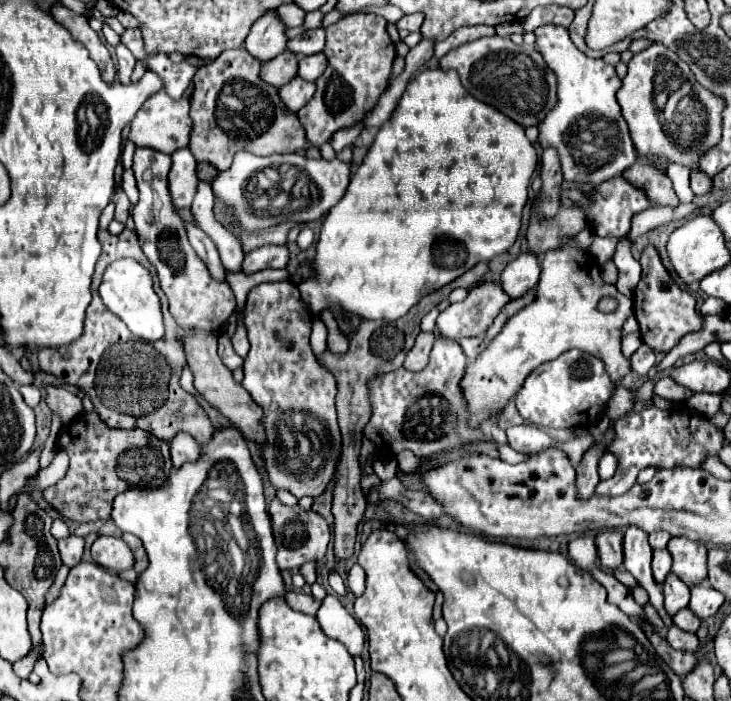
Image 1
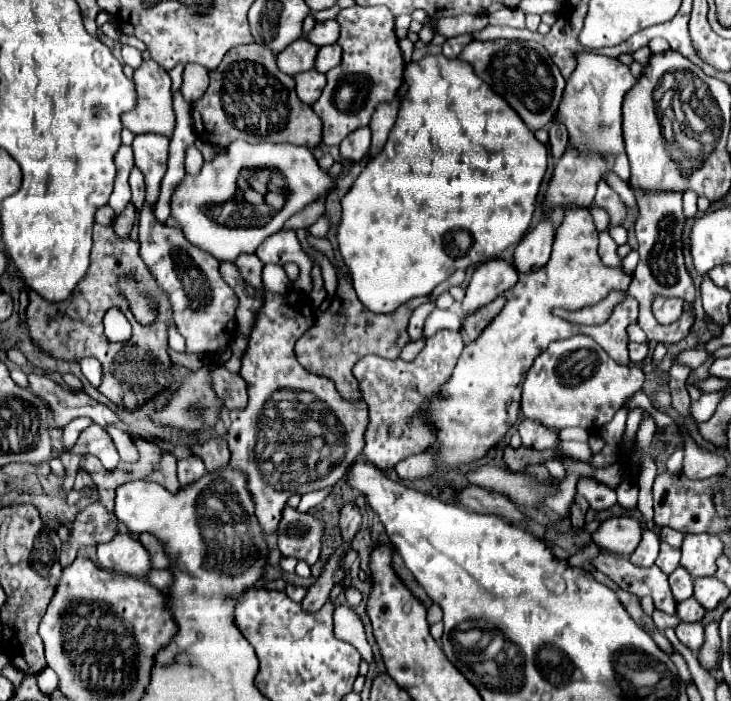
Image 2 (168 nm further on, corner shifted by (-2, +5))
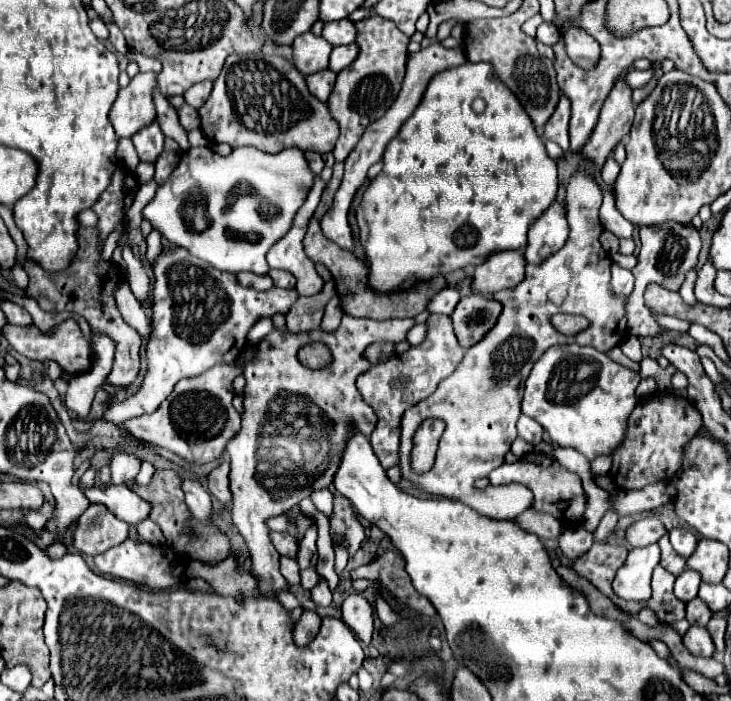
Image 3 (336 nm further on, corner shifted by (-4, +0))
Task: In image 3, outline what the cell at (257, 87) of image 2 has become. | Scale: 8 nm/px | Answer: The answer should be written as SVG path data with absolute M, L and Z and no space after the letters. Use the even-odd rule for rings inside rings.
M231 54L213 82L209 100L197 110L201 118L201 130L207 140L227 142L229 146L255 146L267 152L279 152L289 146L311 152L331 152L339 126L333 122L327 104L315 96L309 100L305 76L295 70L291 60L275 54Z

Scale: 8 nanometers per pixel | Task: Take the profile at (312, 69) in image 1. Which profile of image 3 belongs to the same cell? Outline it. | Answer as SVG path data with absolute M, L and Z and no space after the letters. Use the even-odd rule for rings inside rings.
M347 44L347 46L335 46L331 56L329 56L329 68L333 72L339 72L347 68L355 58L357 58L357 44Z

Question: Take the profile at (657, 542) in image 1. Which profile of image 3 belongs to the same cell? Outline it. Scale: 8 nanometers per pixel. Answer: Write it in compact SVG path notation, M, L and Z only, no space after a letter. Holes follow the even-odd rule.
M673 528L669 532L669 540L671 540L671 546L675 548L675 552L681 554L683 558L689 558L695 550L695 544L697 544L695 534L689 532L687 528Z

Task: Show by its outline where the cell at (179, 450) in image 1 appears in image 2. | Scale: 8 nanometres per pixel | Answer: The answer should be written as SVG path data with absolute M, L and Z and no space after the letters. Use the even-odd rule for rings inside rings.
M197 455L179 459L177 467L179 467L179 483L181 483L183 489L189 487L189 485L193 485L193 481L199 481L207 473L201 457L197 457Z

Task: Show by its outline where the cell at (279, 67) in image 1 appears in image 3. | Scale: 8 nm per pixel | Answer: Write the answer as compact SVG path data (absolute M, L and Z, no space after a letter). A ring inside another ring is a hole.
M311 32L297 36L291 48L293 48L293 64L303 76L309 76L327 68L329 54L333 50L327 40Z

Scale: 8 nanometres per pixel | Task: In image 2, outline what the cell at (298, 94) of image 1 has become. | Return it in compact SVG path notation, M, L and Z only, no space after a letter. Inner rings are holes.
M315 69L295 75L295 81L297 81L297 95L307 105L313 105L319 99L321 91L325 89L325 85L327 85L325 75L317 73Z

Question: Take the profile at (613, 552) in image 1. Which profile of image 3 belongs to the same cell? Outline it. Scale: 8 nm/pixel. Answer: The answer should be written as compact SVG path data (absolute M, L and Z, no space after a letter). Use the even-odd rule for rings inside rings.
M643 518L635 524L631 524L625 532L625 540L631 548L641 548L655 544L661 534L665 534L665 526L657 518Z

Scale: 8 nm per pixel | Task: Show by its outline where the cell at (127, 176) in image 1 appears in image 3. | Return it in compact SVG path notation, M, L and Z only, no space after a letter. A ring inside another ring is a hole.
M141 162L137 168L135 168L135 178L139 184L147 184L153 180L153 164L147 164L147 162Z

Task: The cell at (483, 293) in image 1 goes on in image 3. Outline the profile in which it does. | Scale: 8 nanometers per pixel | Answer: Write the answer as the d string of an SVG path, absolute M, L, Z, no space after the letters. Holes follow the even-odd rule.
M507 250L507 254L491 254L483 266L473 272L475 292L499 292L505 288L515 288L525 278L525 258L523 250Z

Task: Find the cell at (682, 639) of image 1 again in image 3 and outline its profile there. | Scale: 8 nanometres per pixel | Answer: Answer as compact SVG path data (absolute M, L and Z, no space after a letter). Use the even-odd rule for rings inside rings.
M691 626L691 628L687 630L687 634L683 636L683 644L685 644L685 648L687 648L693 656L711 658L713 652L715 652L715 646L713 646L713 640L711 640L707 628Z

